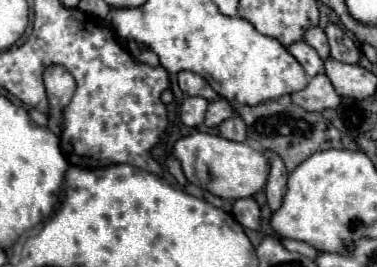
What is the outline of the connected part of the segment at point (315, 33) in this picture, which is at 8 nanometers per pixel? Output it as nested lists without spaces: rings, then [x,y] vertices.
[[[310,26],[310,28],[304,32],[304,38],[302,38],[302,40],[306,40],[312,48],[316,48],[316,52],[318,52],[318,56],[320,56],[322,60],[326,60],[326,58],[330,56],[328,40],[326,40],[326,34],[324,34],[324,30],[322,30],[320,26]]]

